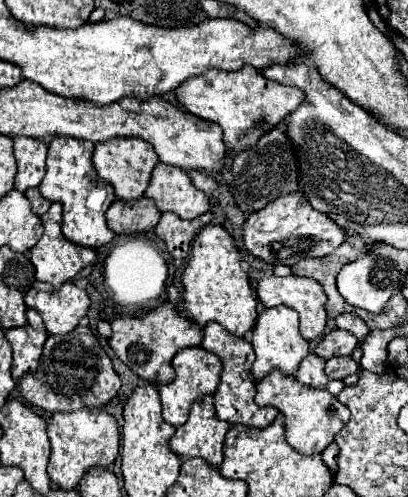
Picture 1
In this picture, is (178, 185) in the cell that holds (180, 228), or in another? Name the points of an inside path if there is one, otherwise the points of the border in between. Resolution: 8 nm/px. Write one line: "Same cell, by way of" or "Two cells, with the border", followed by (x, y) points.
Two cells, with the border (161, 213), (176, 213), (178, 217), (187, 220), (192, 220), (196, 217), (202, 216), (203, 214), (209, 213)

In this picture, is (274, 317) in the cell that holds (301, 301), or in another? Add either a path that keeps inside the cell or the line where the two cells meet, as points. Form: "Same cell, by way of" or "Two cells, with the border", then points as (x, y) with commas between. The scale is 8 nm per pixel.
Two cells, with the border (265, 308), (277, 306), (292, 307), (299, 314), (300, 333), (304, 339), (309, 341)

